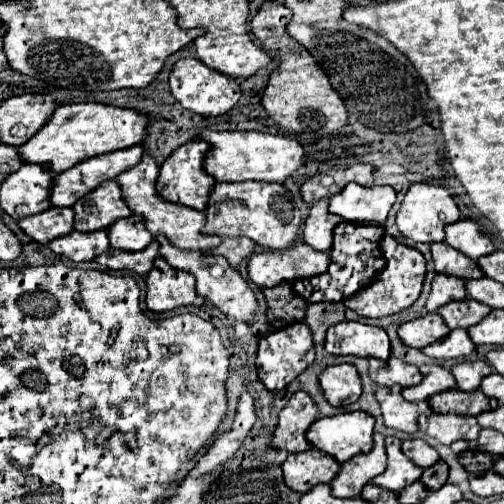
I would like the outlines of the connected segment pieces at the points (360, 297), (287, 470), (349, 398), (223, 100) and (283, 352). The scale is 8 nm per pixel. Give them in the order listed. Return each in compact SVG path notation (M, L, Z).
M391 235L383 237L381 251L387 261L387 267L377 275L377 279L369 287L361 289L359 293L343 301L347 303L349 309L359 313L361 317L387 317L387 315L399 313L409 305L413 305L421 293L421 285L425 277L425 257L417 249L397 243L397 239L393 239Z
M309 449L303 453L291 453L281 469L287 487L305 493L319 483L331 483L339 471L339 463L317 449Z
M353 365L327 367L319 375L319 385L323 389L325 399L333 407L355 403L361 395L361 379Z
M179 59L169 75L169 85L171 85L171 93L173 97L189 111L195 111L199 115L205 117L217 117L227 113L241 97L241 87L235 79L219 75L217 71L211 71L209 67L205 67L203 63L199 63L197 59Z
M291 323L289 327L273 331L259 339L259 351L257 351L259 381L269 391L281 391L297 375L301 375L307 369L307 365L313 363L313 359L315 359L315 349L313 349L313 339L311 339L309 327L305 323Z

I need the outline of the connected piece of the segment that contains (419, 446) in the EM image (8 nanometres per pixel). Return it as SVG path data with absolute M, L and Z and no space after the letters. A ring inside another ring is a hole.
M407 439L401 443L401 451L421 469L427 469L439 461L439 453L421 439Z

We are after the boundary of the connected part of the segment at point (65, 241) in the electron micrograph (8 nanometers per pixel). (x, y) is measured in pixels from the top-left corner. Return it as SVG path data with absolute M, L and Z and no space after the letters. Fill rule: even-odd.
M103 229L93 231L93 233L71 231L71 233L51 241L49 249L59 257L67 257L75 263L81 263L81 261L91 261L93 257L107 251L109 239L107 239L107 233Z

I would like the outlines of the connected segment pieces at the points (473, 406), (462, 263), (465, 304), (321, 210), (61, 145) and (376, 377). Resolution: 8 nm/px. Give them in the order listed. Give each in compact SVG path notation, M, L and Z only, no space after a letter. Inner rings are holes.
M449 389L443 393L435 393L429 399L429 407L435 413L457 413L457 415L479 415L489 409L489 399L477 389L473 393L465 393L459 389Z
M431 243L431 255L435 261L435 271L445 275L455 275L461 279L481 279L483 271L479 265L463 255L461 251L453 249L447 243Z
M465 297L463 301L451 301L447 305L443 305L437 313L443 317L443 321L451 327L451 329L469 329L473 325L477 325L483 317L487 317L491 311L491 307Z
M319 199L319 203L313 203L309 217L305 221L305 229L303 229L303 241L315 247L317 251L331 249L333 229L341 223L339 215L331 215L327 207L329 207L327 199Z
M103 103L59 105L47 119L47 125L43 125L37 135L33 135L25 145L19 147L19 155L25 163L35 163L51 169L53 173L63 173L89 157L127 149L141 143L147 135L145 129L147 119L133 109L119 109Z
M389 357L387 361L381 359L369 359L369 379L377 385L401 385L401 387L411 387L421 383L421 373L415 365L403 363L401 359Z

